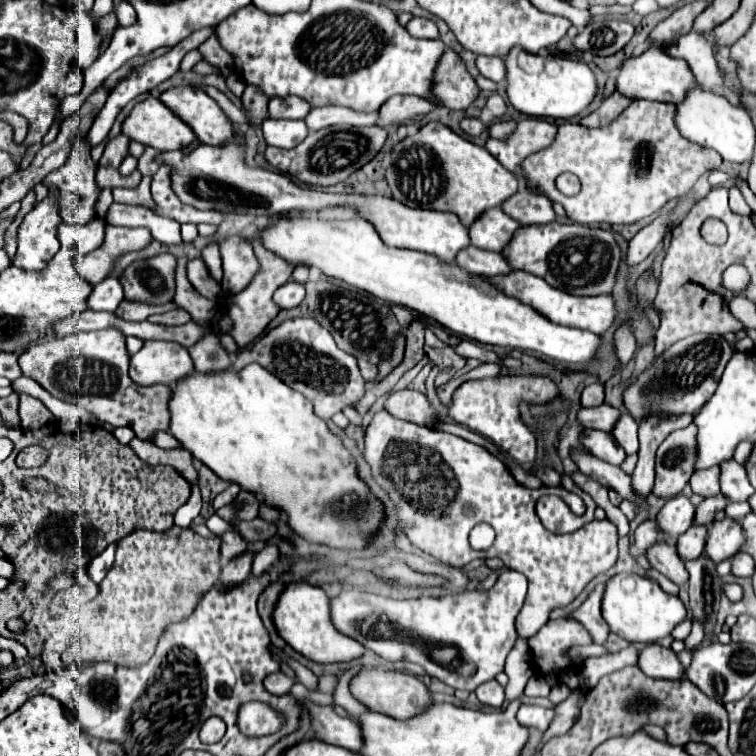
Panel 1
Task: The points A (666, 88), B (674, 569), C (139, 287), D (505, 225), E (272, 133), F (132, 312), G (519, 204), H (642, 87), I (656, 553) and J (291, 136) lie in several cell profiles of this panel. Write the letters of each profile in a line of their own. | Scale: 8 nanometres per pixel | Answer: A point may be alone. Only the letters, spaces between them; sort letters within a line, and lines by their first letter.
A H
B I
C
D
E J
F
G

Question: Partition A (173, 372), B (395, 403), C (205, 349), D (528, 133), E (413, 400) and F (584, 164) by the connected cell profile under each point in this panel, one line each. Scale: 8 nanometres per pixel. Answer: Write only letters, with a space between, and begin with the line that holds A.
A
B E
C
D
F

